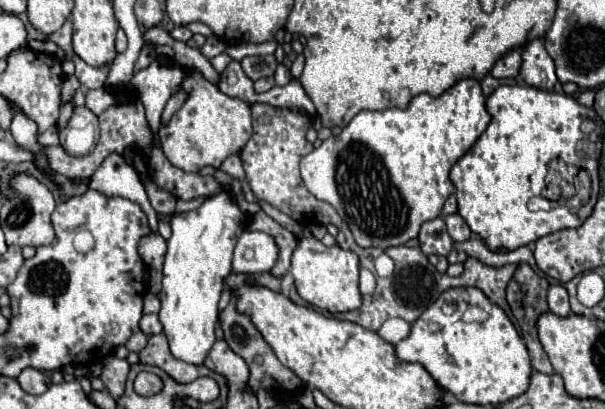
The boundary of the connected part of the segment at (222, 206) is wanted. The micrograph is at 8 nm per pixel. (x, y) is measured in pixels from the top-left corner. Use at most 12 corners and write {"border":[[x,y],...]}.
{"border":[[229,190],[175,214],[159,320],[203,364],[245,214]]}

